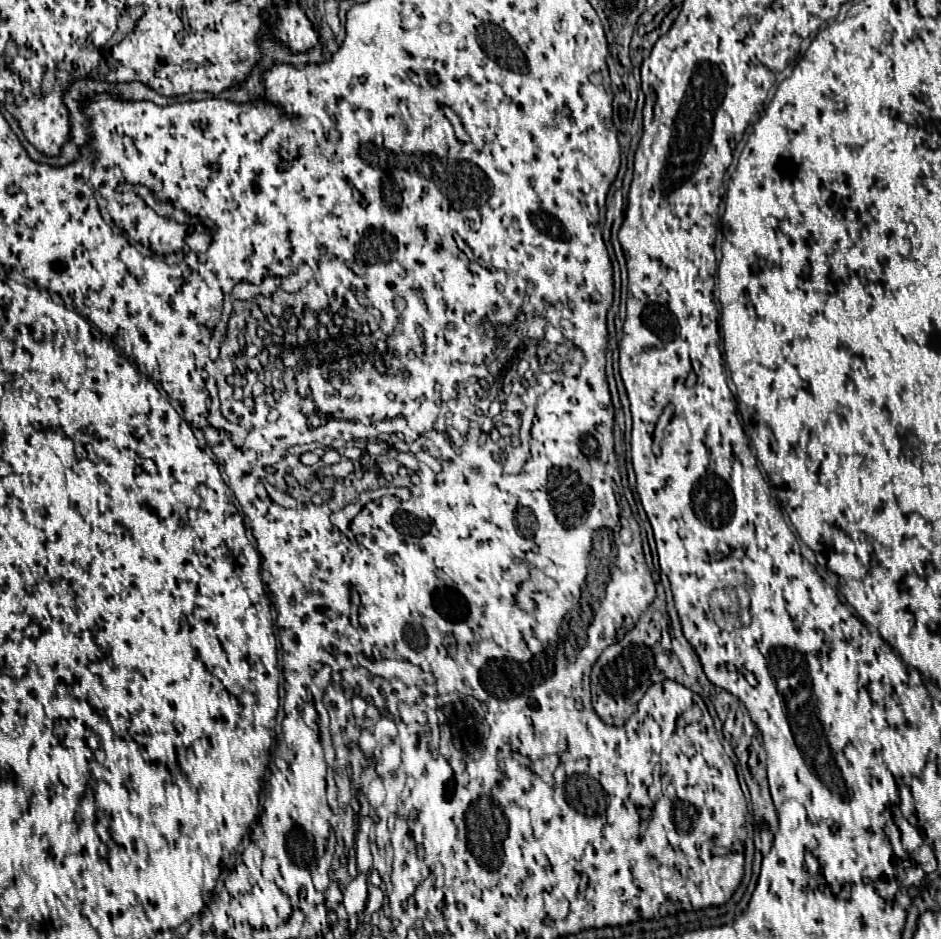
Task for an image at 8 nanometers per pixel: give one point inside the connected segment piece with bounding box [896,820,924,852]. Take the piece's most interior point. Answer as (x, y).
(911, 839)

